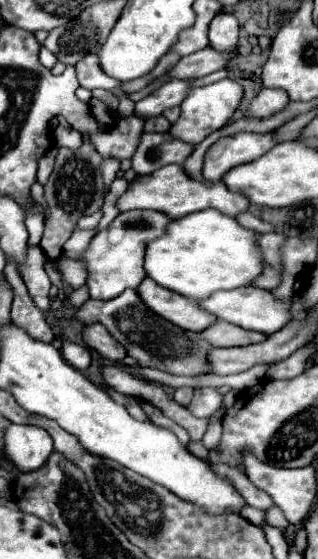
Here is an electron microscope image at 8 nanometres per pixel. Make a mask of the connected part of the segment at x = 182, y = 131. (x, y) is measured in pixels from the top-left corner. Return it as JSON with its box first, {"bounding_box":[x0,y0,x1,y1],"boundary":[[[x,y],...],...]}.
{"bounding_box":[171,80,243,144],"boundary":[[[219,80],[215,84],[209,86],[201,86],[195,88],[193,92],[189,92],[189,96],[183,100],[181,104],[181,116],[179,120],[171,126],[171,134],[183,142],[191,142],[191,144],[199,144],[203,138],[207,138],[211,132],[223,128],[229,118],[235,114],[235,110],[239,108],[243,100],[243,86],[235,80]]]}

